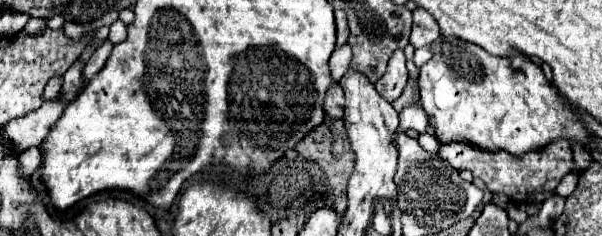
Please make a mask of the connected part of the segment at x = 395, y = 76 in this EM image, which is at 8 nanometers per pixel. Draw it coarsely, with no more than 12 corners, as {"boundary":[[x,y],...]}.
{"boundary":[[396,50],[374,86],[394,102],[406,88],[404,52]]}

